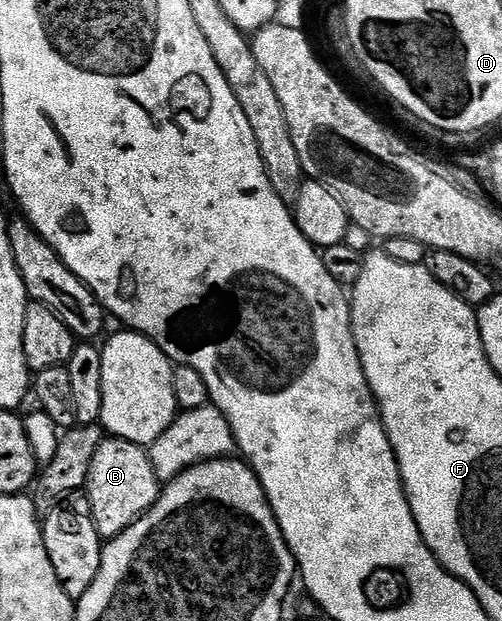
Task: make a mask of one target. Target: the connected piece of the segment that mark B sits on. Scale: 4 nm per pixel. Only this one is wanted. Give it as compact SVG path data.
M113 437L103 438L92 457L86 478L85 494L90 500L90 515L103 540L114 539L135 523L158 499L160 481L152 469L147 448Z

